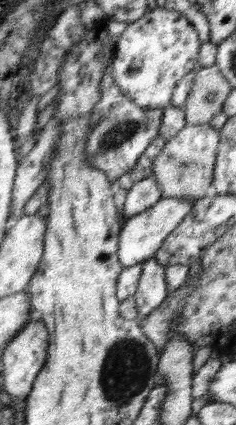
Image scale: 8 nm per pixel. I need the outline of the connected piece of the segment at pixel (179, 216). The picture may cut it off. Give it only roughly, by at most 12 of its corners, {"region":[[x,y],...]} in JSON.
{"region":[[161,199],[128,218],[123,265],[152,257],[193,212],[195,201]]}

